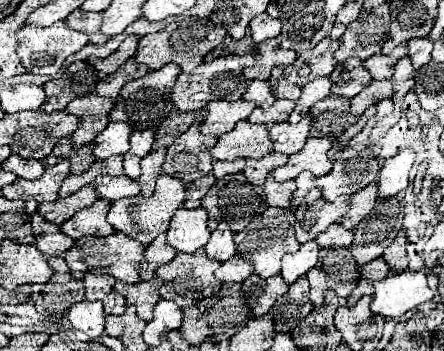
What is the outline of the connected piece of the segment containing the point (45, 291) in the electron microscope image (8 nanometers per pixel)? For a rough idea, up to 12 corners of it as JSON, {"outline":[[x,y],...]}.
{"outline":[[65,259],[45,285],[33,285],[31,301],[41,315],[63,315],[85,299]]}

